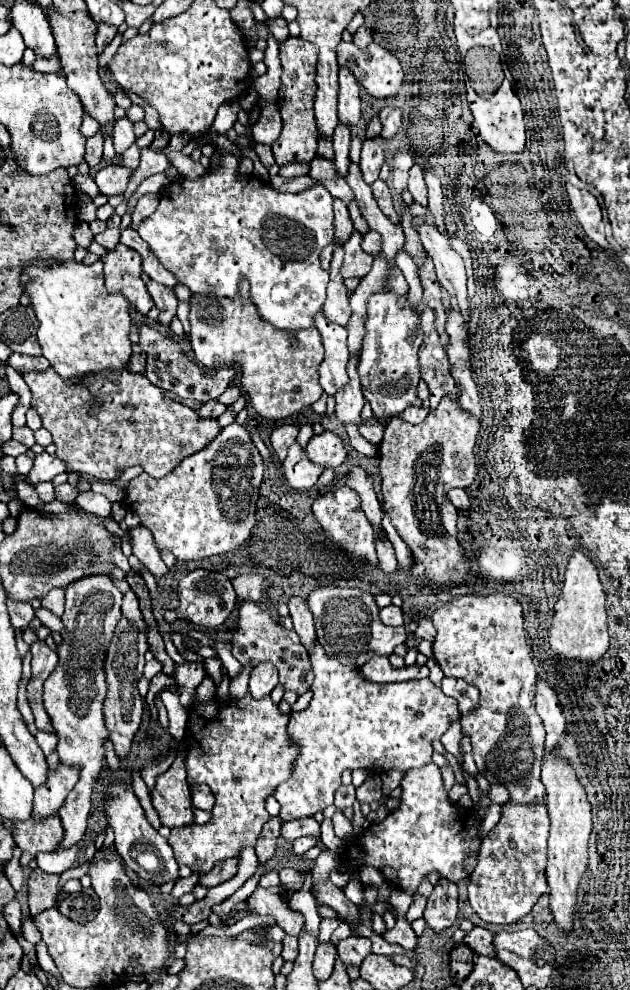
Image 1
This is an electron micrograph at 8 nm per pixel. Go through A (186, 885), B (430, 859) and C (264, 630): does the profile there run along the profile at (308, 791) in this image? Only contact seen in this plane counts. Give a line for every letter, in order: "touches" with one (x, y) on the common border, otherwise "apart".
A: apart
B: touches (418, 767)
C: touches (311, 670)

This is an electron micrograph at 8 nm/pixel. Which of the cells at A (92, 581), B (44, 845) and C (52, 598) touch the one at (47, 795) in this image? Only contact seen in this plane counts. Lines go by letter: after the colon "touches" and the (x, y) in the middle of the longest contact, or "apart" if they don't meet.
A: touches (74, 784)
B: touches (43, 819)
C: apart

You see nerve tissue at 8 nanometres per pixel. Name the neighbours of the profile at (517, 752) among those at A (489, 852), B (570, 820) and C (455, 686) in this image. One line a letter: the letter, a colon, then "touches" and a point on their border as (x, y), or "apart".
A: touches (525, 803)
B: touches (541, 779)
C: touches (472, 685)

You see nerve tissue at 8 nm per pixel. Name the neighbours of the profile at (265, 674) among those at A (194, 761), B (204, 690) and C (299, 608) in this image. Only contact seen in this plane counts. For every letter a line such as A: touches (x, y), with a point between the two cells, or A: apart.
A: touches (257, 699)
B: apart
C: apart

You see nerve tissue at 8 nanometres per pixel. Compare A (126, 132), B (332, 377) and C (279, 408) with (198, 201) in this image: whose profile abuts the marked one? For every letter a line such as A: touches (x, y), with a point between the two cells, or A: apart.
A: apart
B: touches (314, 317)
C: touches (257, 312)

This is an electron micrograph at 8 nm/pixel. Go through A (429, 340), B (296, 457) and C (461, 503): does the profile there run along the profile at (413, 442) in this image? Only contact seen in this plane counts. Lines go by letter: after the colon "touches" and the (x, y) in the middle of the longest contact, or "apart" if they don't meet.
A: touches (440, 400)
B: apart
C: touches (449, 499)

